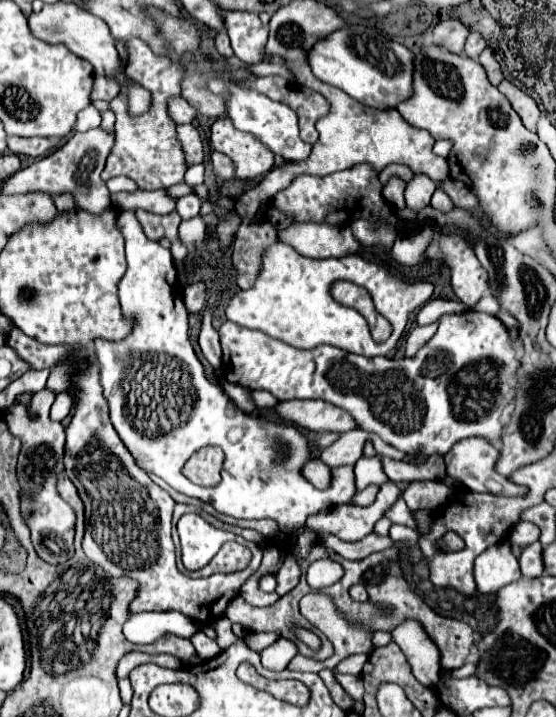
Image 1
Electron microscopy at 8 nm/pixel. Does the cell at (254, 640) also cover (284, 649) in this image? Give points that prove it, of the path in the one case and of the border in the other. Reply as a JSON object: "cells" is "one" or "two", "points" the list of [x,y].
{"cells":"two","points":[[260,654],[261,651],[264,651],[267,647],[270,647],[273,643],[276,643],[280,638],[282,638]]}

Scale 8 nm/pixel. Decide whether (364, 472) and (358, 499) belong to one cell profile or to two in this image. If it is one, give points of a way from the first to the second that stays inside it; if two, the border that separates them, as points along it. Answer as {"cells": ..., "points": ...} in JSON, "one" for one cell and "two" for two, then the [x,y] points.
{"cells":"two","points":[[356,494],[360,493],[370,485],[380,486]]}

